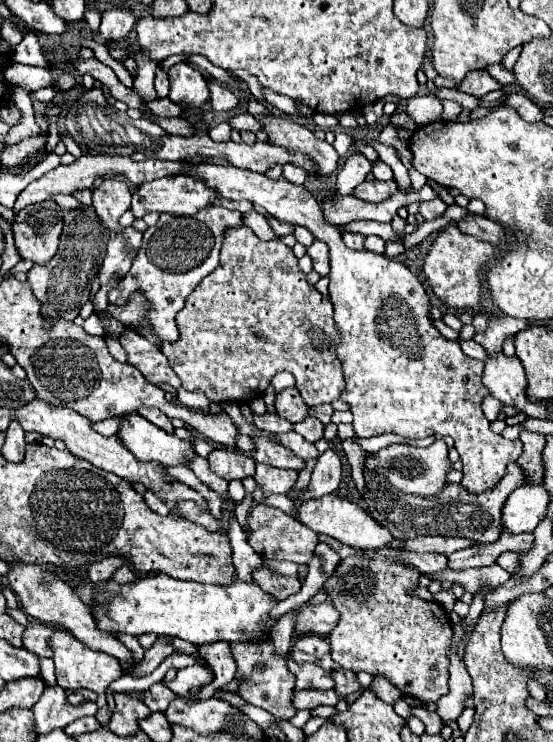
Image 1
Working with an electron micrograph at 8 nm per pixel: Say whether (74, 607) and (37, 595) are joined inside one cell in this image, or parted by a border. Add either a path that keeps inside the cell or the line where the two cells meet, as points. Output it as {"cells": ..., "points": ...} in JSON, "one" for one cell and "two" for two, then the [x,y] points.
{"cells":"one","points":[[56,599]]}

